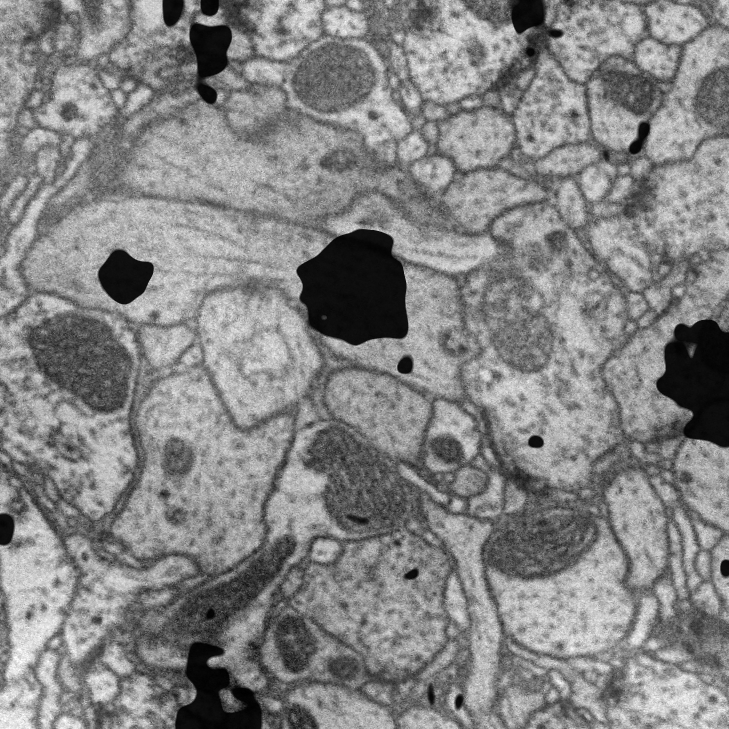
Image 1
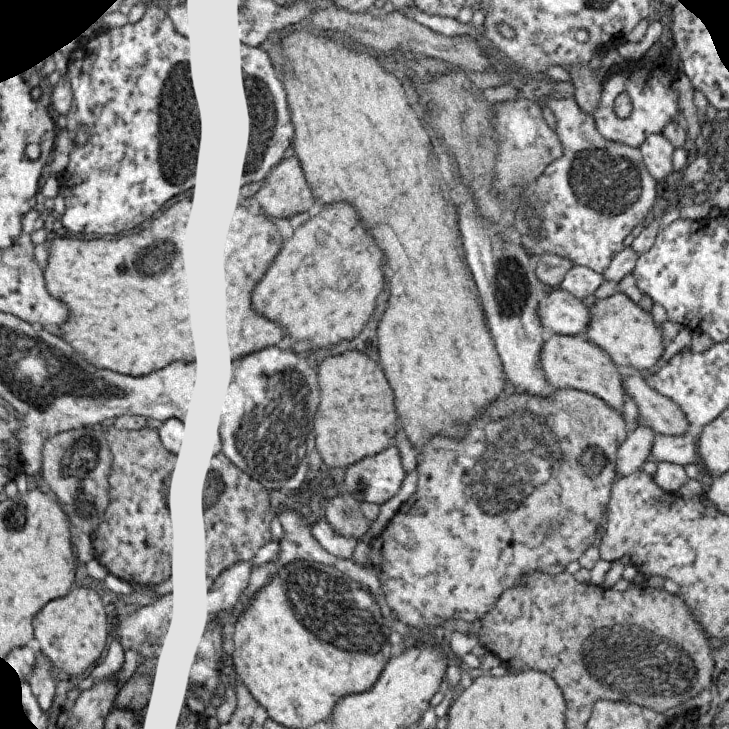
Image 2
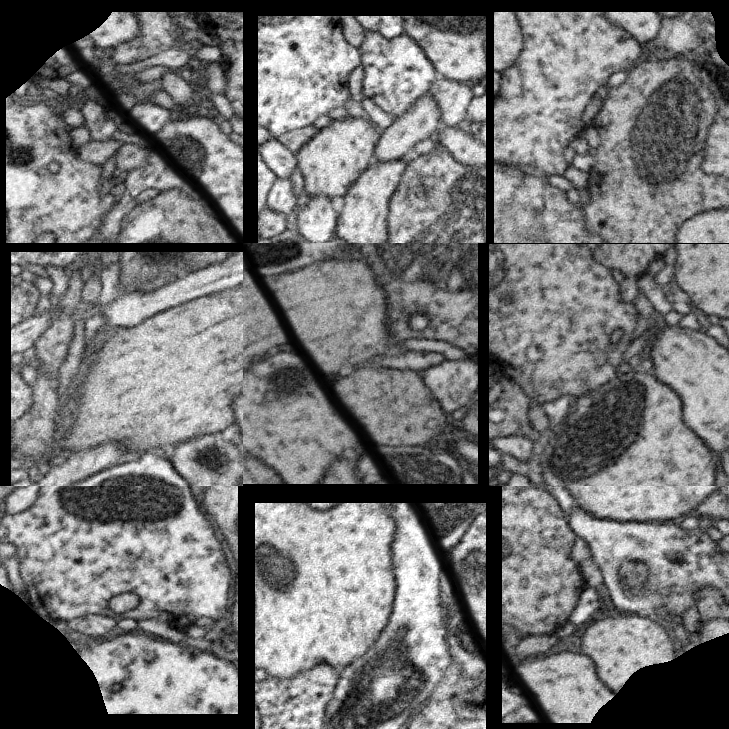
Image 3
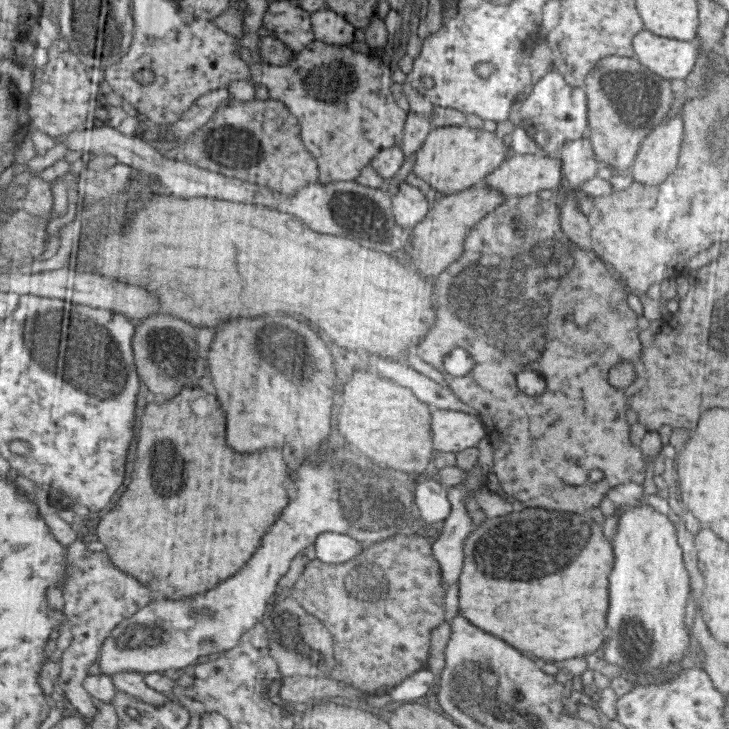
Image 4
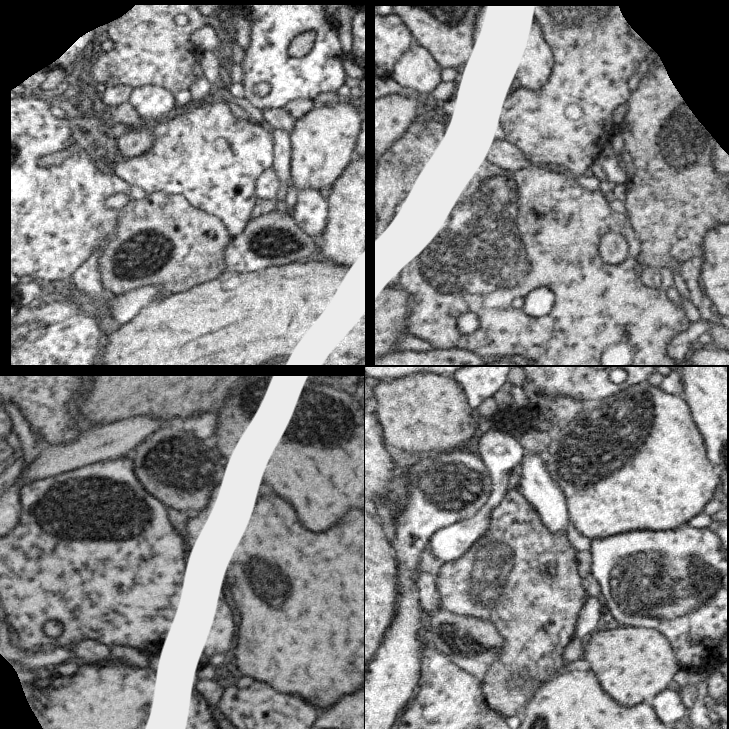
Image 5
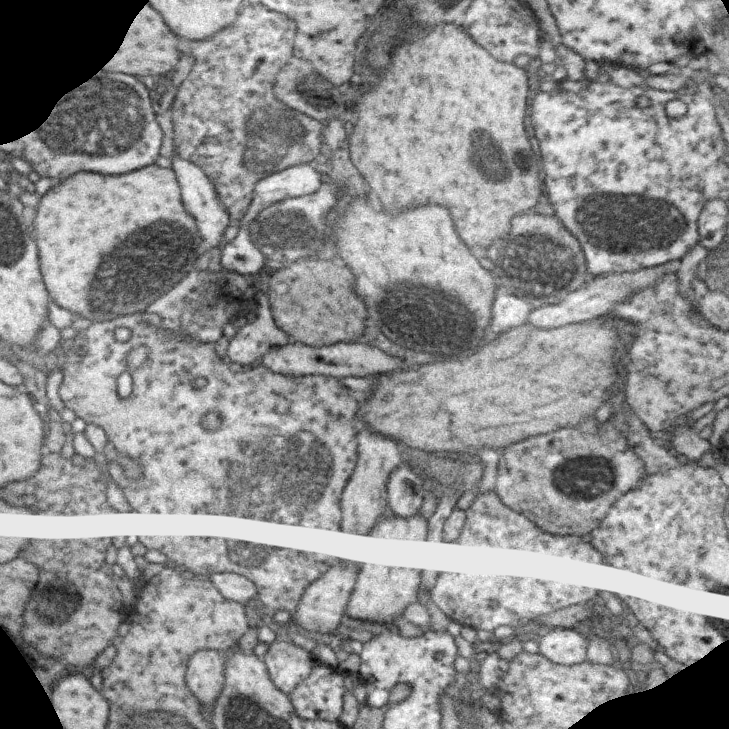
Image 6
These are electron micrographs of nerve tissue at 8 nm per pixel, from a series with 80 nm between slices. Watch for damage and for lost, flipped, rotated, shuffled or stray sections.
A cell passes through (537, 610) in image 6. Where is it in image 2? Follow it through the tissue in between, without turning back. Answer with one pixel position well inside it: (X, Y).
(595, 195)

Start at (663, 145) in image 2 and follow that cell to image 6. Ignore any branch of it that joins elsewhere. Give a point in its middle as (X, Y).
(564, 647)

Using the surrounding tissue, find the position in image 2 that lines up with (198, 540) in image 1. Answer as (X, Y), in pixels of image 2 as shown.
(104, 323)

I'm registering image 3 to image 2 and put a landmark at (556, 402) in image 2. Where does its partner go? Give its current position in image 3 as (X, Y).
(406, 222)

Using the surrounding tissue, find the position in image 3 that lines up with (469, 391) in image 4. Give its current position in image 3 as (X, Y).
(443, 338)

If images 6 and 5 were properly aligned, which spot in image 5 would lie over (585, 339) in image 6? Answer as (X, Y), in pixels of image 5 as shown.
(134, 396)

